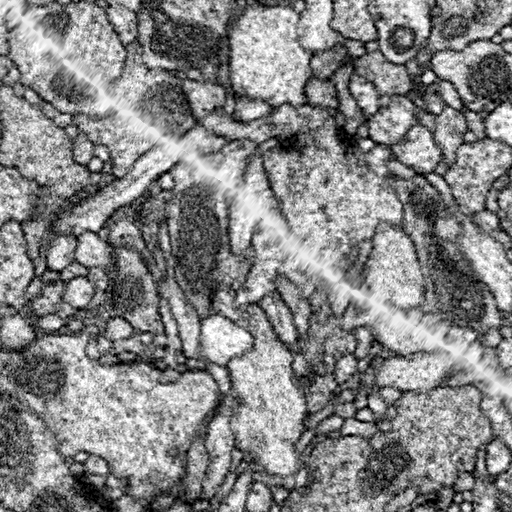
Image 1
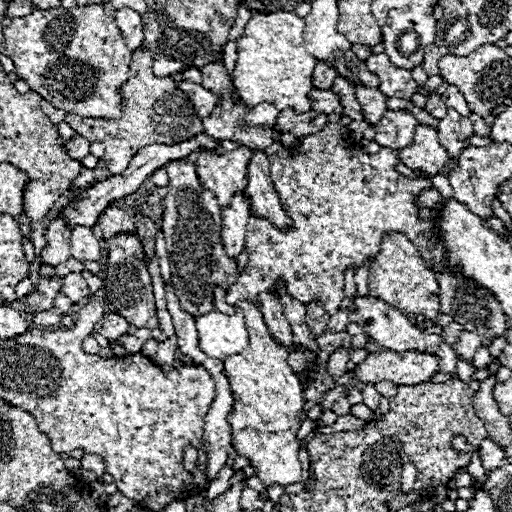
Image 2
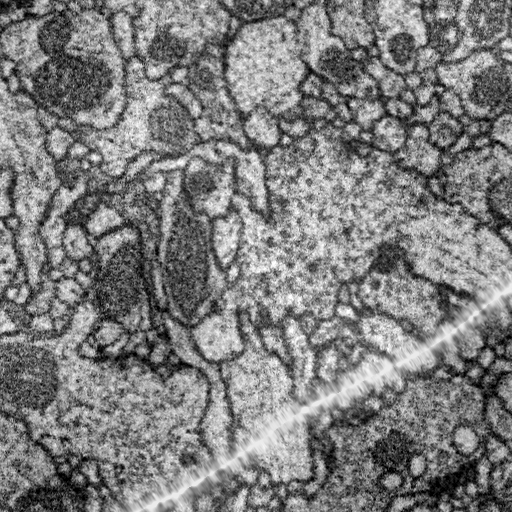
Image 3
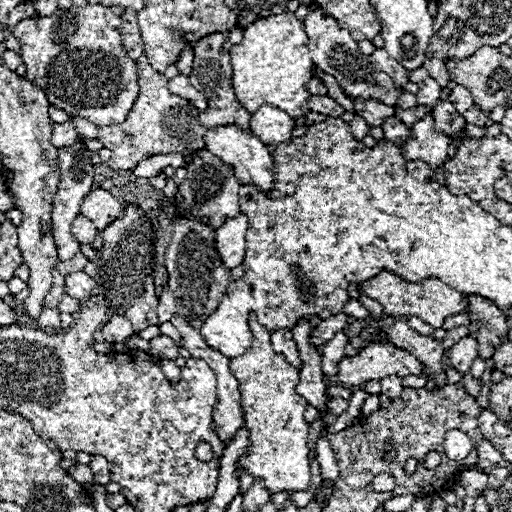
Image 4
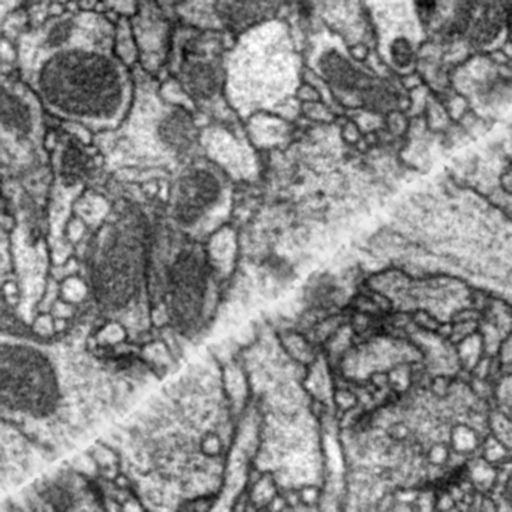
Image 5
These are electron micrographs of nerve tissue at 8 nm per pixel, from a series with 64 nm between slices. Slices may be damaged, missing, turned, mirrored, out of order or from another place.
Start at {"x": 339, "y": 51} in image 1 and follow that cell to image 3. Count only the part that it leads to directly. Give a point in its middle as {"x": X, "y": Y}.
{"x": 312, "y": 88}

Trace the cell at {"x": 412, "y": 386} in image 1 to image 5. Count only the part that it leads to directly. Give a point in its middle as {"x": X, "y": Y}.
{"x": 379, "y": 354}

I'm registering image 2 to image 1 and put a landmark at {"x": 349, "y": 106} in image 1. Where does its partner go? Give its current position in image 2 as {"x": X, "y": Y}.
{"x": 354, "y": 110}

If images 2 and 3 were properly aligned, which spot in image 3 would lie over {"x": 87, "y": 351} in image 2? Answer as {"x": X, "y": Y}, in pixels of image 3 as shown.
{"x": 80, "y": 356}

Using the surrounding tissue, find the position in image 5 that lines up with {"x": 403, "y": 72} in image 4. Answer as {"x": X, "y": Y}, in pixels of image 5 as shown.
{"x": 396, "y": 77}

